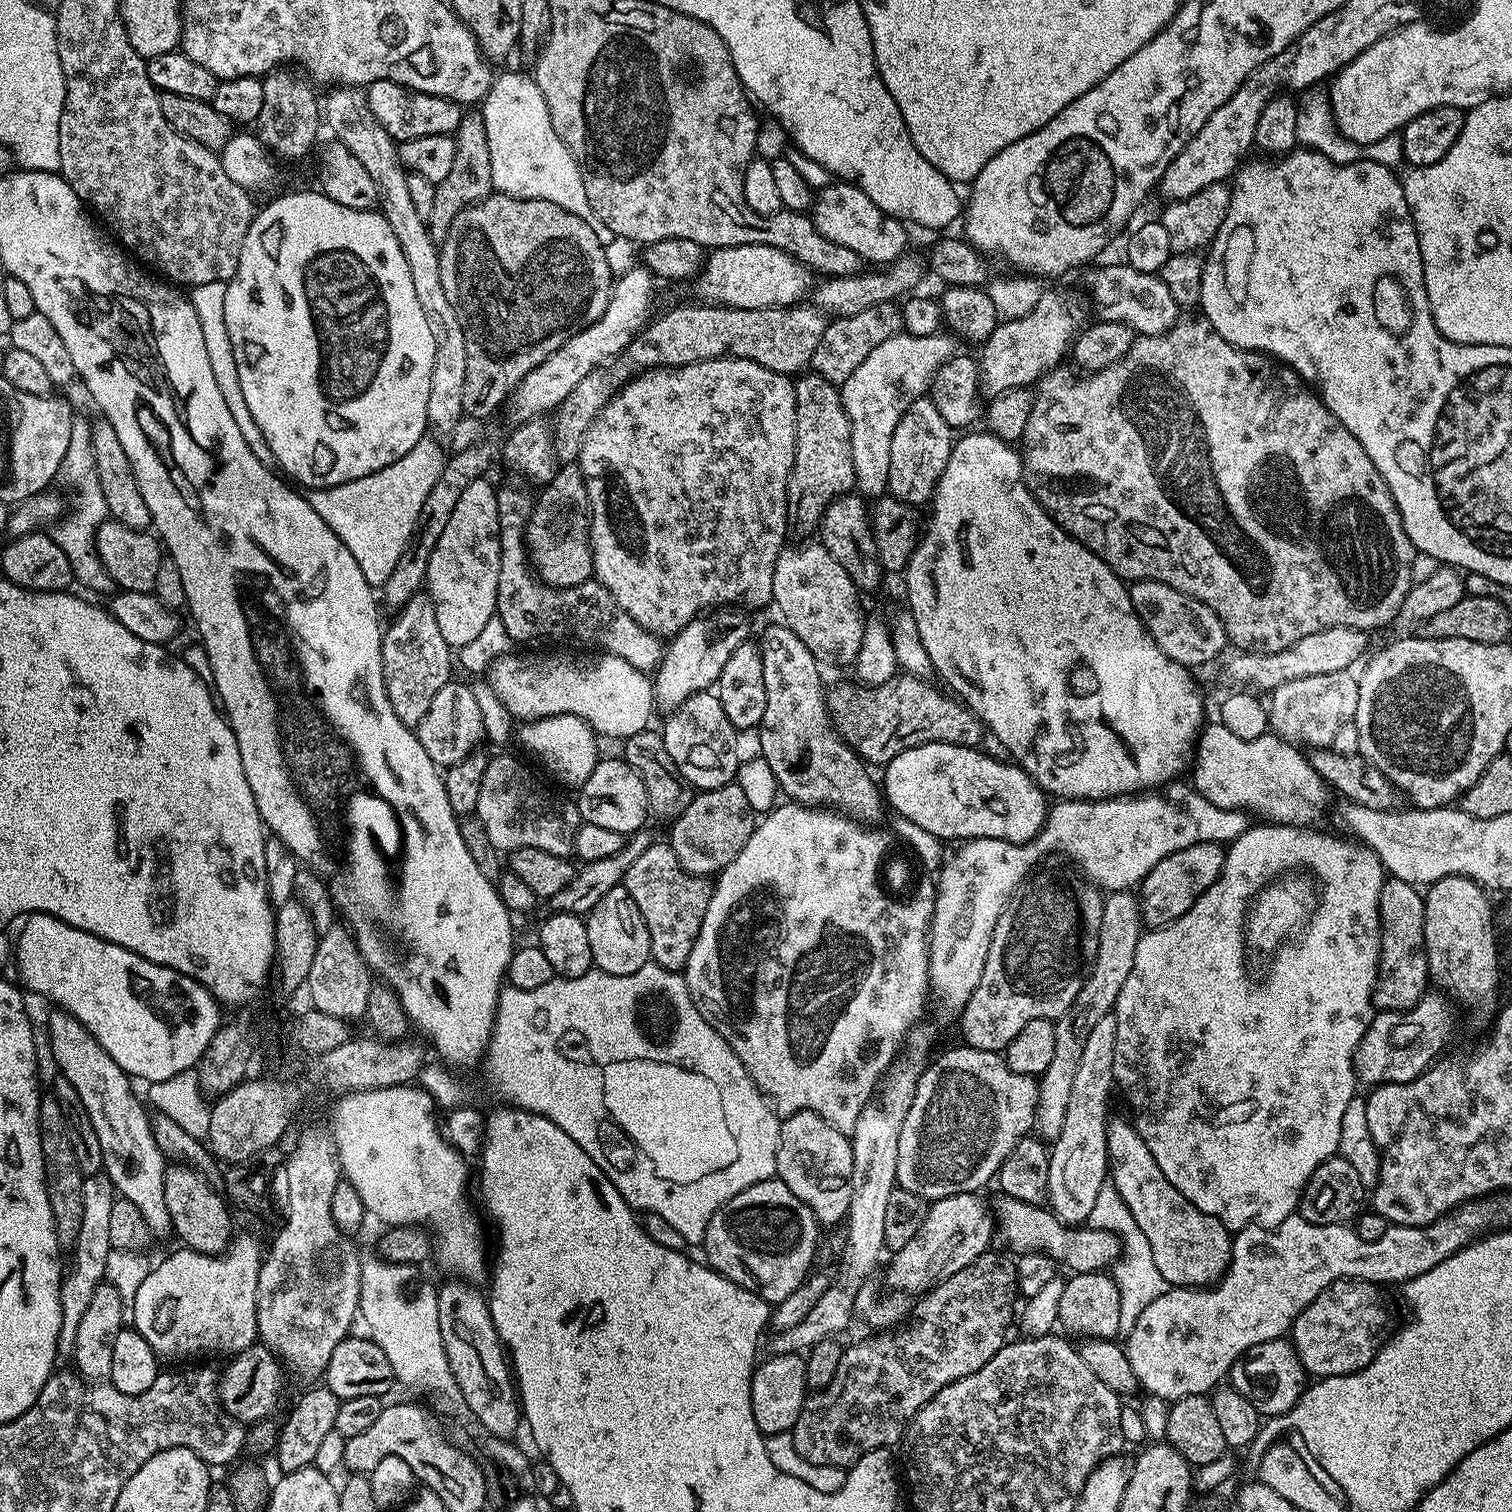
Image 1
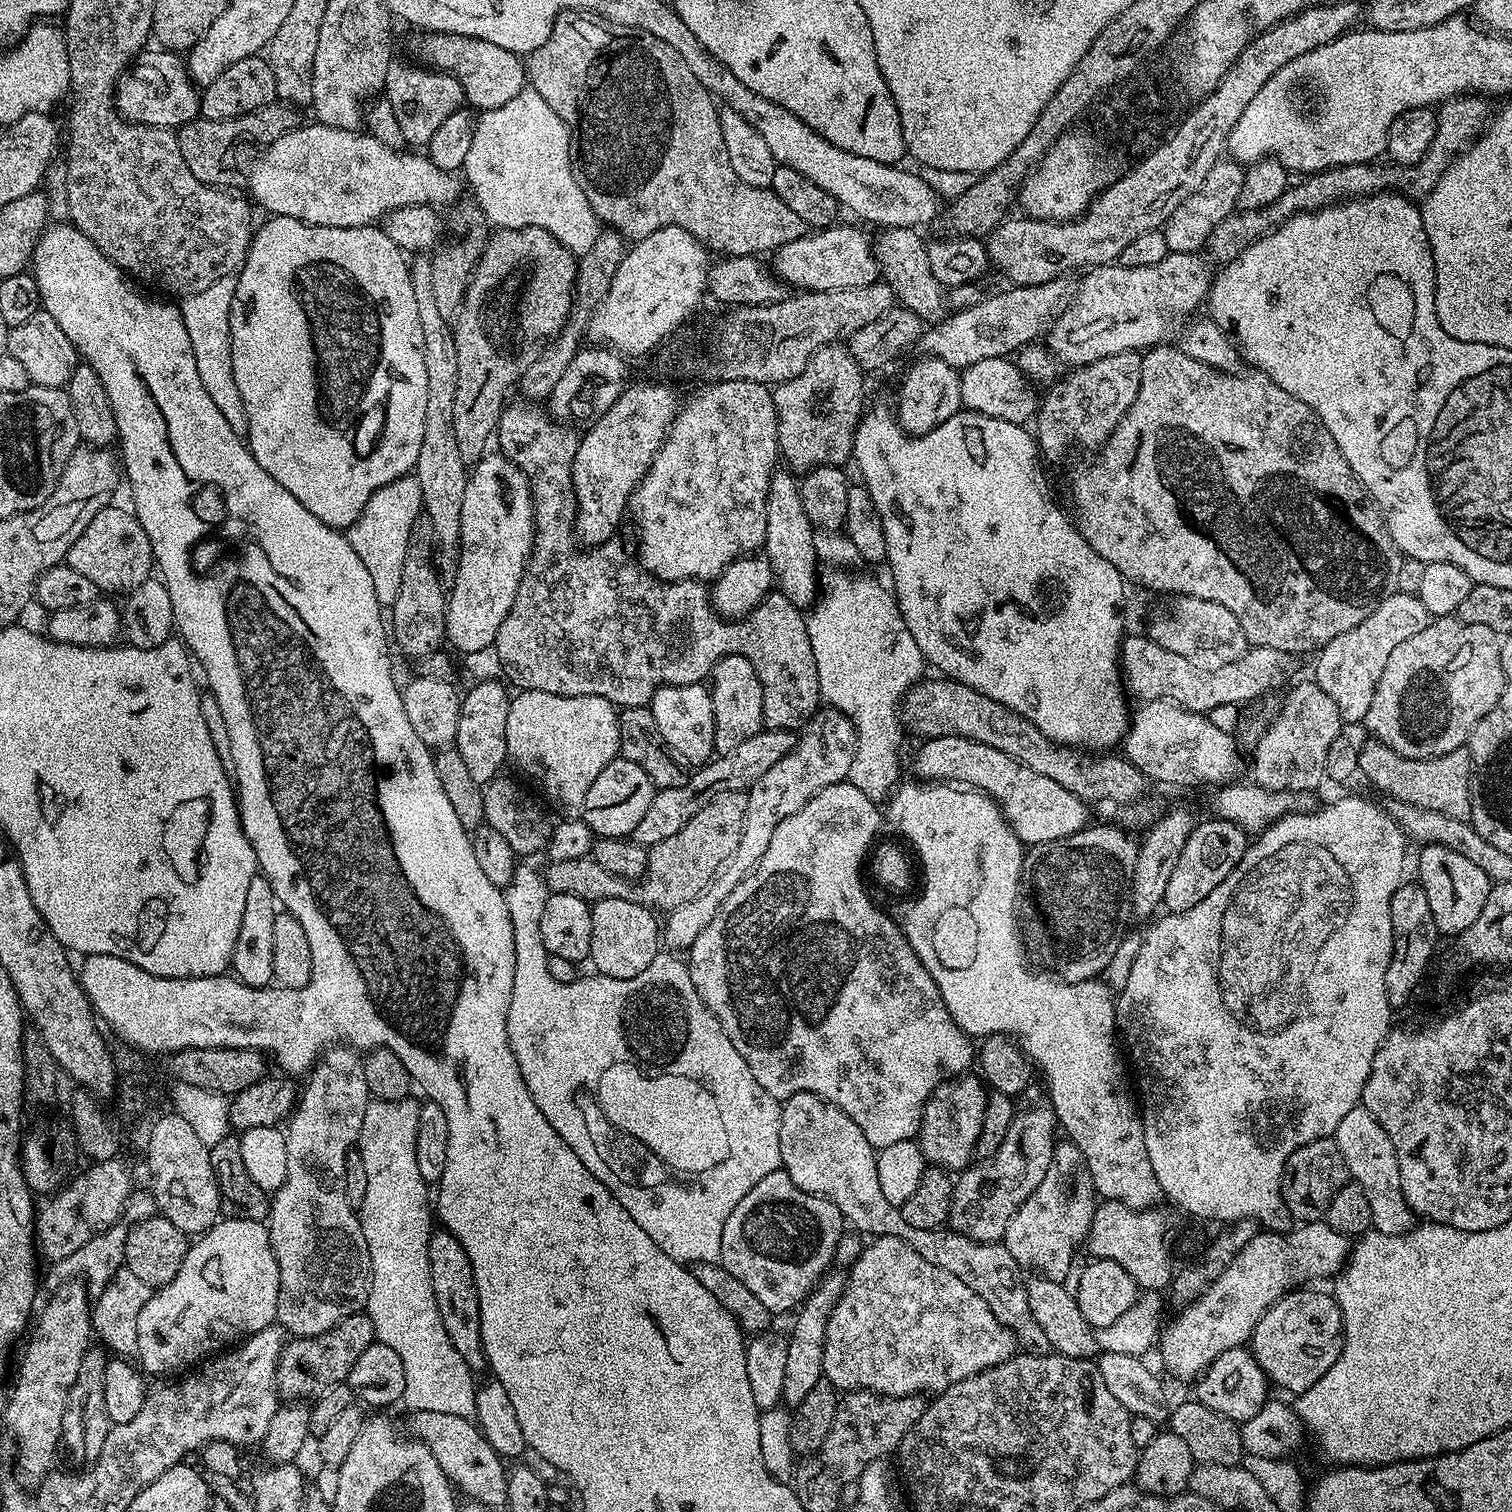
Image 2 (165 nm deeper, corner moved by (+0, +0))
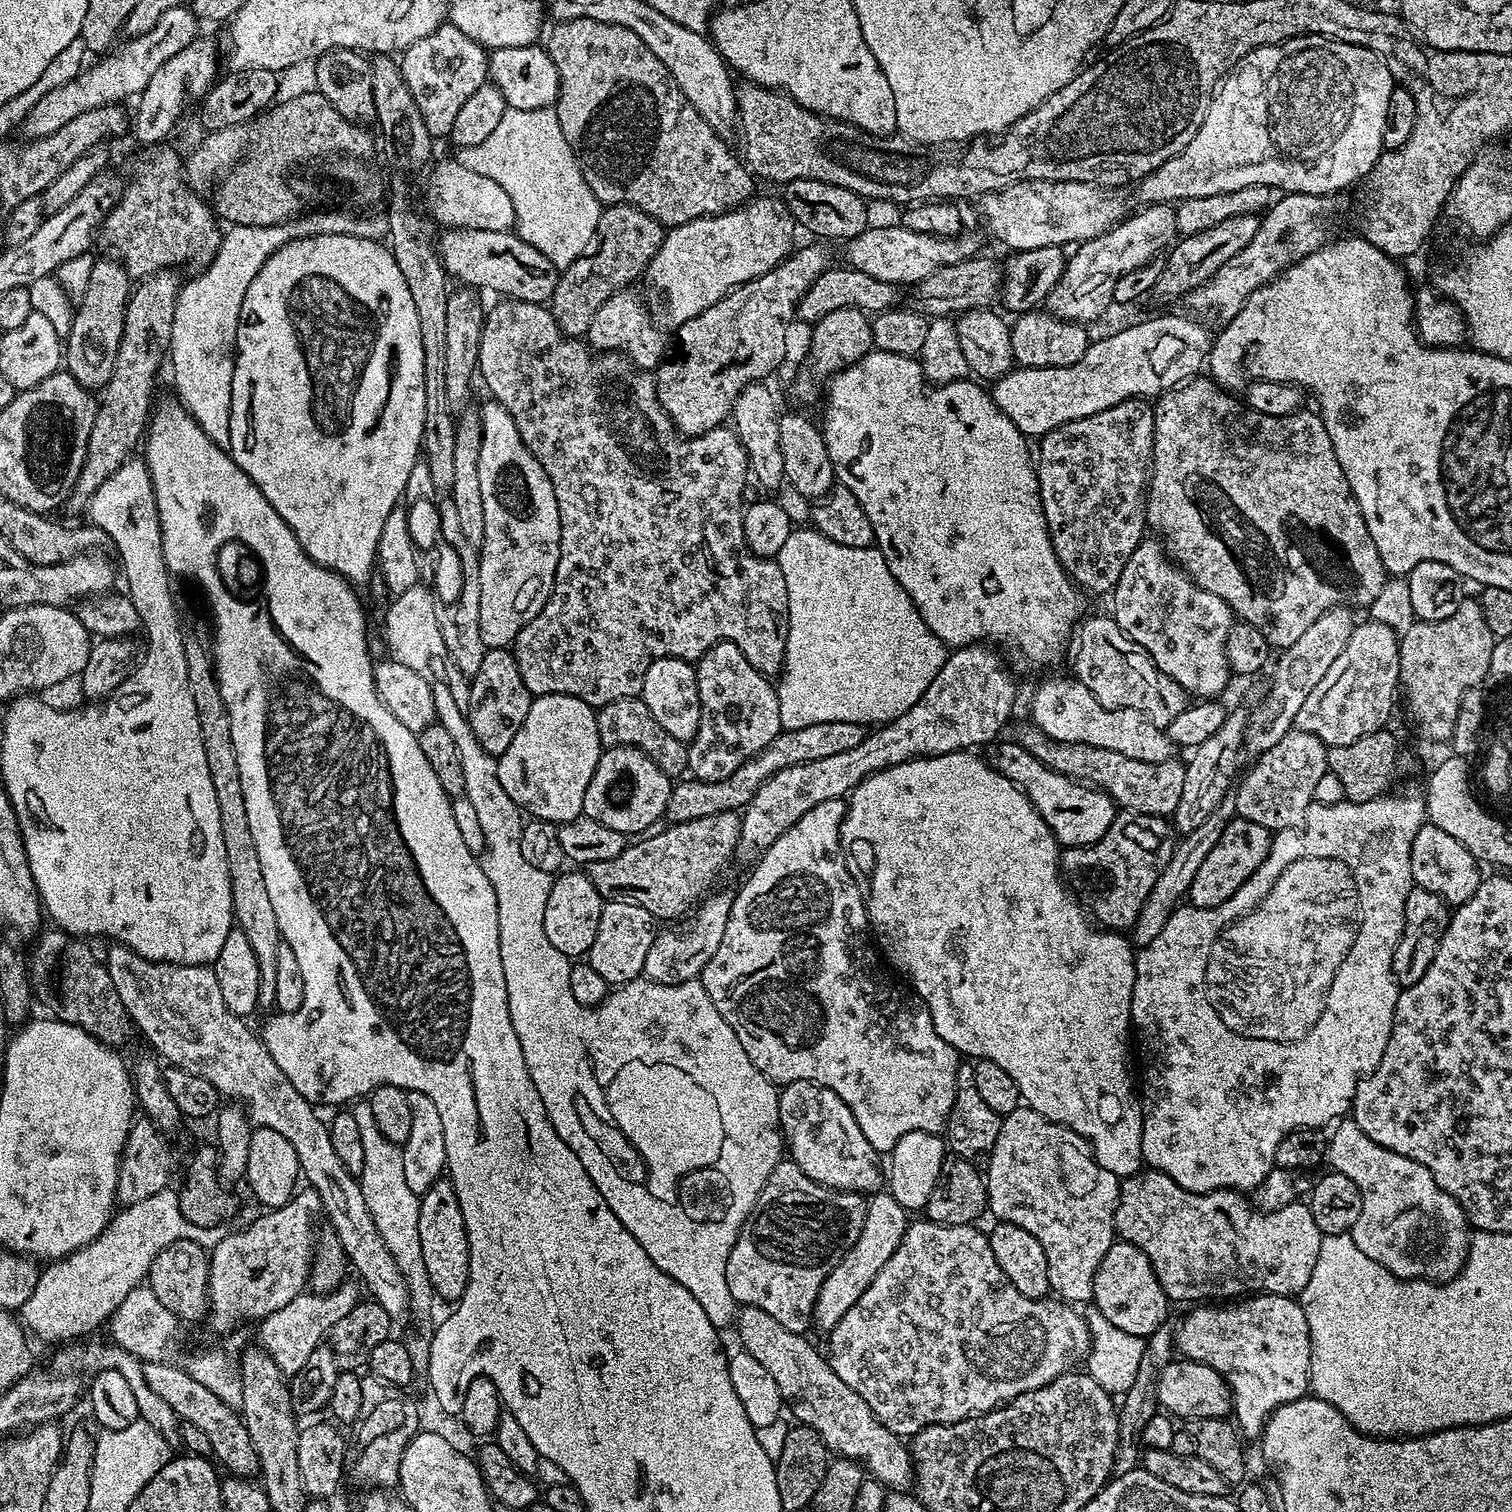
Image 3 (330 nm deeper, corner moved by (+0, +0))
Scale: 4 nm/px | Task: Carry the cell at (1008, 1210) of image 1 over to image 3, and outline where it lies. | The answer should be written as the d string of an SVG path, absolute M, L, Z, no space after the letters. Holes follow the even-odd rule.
M1141 1170L1125 1175L1120 1181L1120 1197L1118 1198L1118 1206L1116 1207L1116 1213L1114 1214L1114 1222L1116 1223L1116 1235L1119 1239L1130 1242L1134 1246L1138 1246L1138 1250L1142 1250L1142 1254L1146 1254L1146 1258L1150 1258L1150 1266L1154 1270L1154 1274L1158 1278L1158 1282L1162 1286L1162 1290L1168 1296L1169 1301L1176 1302L1176 1300L1196 1300L1192 1302L1208 1302L1211 1296L1224 1296L1220 1298L1244 1298L1249 1294L1267 1294L1269 1296L1290 1296L1295 1297L1306 1286L1306 1282L1310 1282L1310 1274L1314 1270L1314 1262L1318 1262L1318 1246L1320 1245L1320 1231L1318 1225L1314 1223L1314 1214L1310 1214L1307 1203L1297 1202L1290 1206L1282 1206L1282 1210L1274 1210L1273 1212L1262 1212L1259 1208L1252 1207L1249 1197L1243 1192L1235 1190L1229 1190L1227 1188L1220 1188L1216 1192L1191 1192L1186 1190L1182 1186L1178 1186L1178 1182L1174 1182L1174 1178L1170 1178L1166 1174L1157 1172L1155 1170Z

